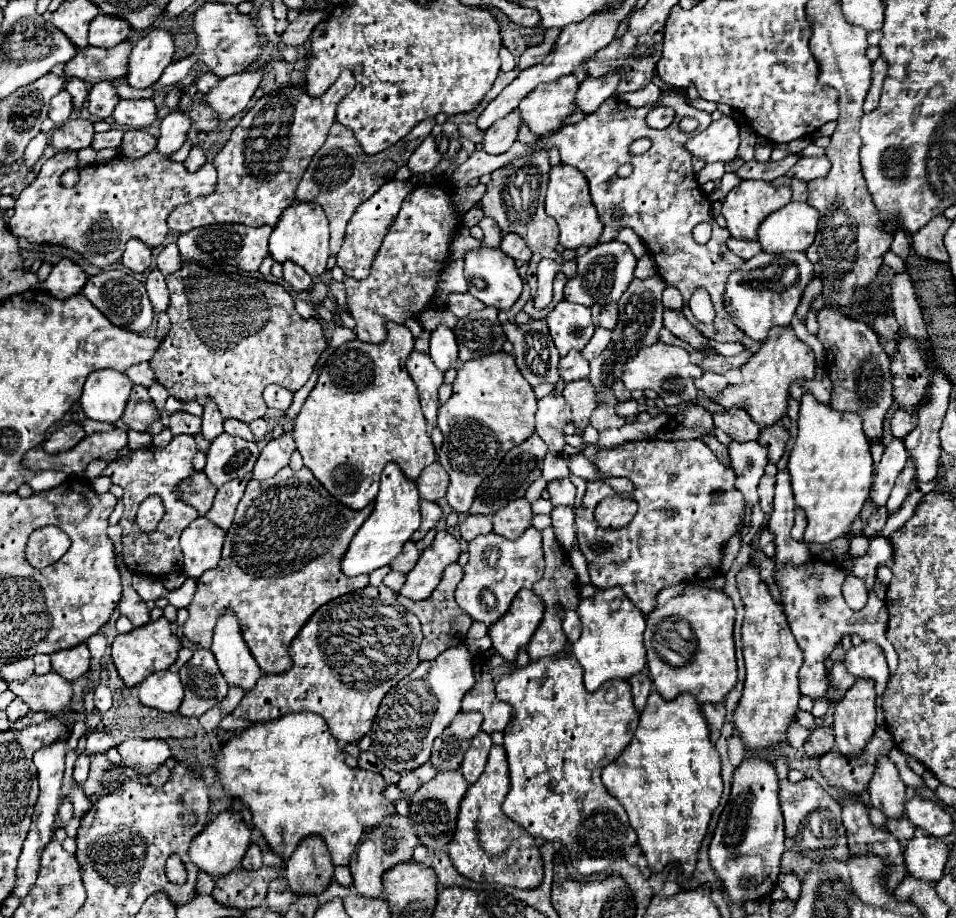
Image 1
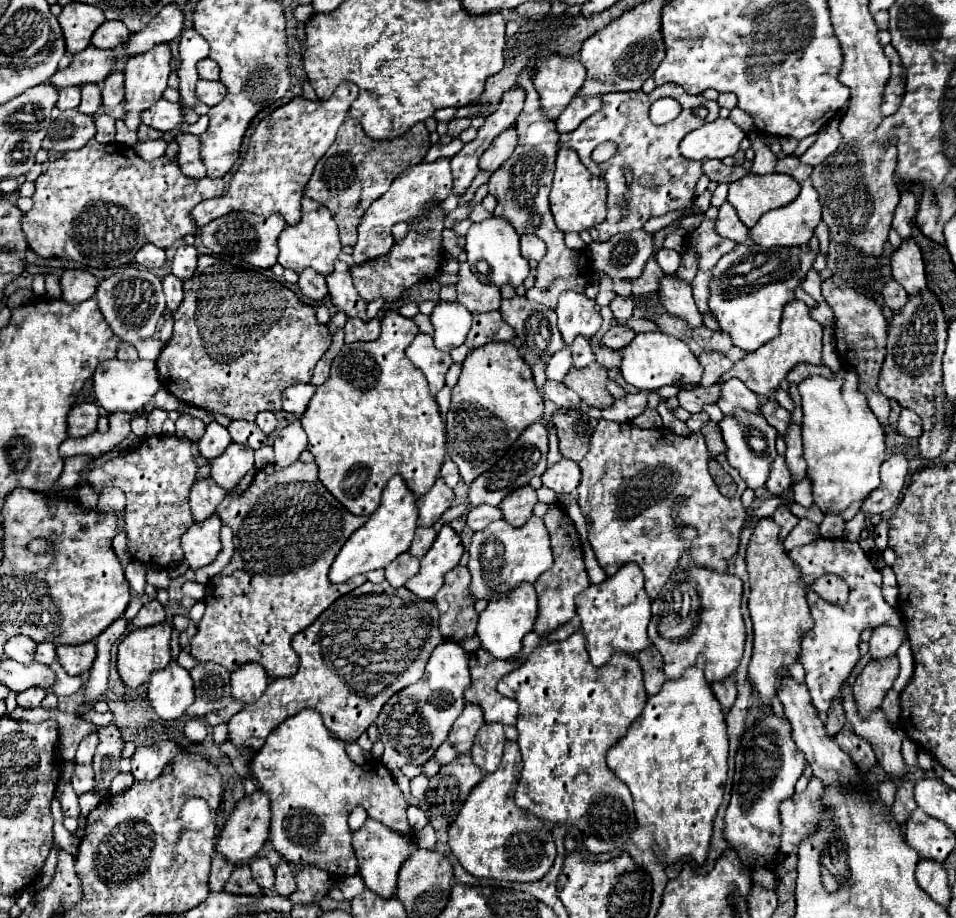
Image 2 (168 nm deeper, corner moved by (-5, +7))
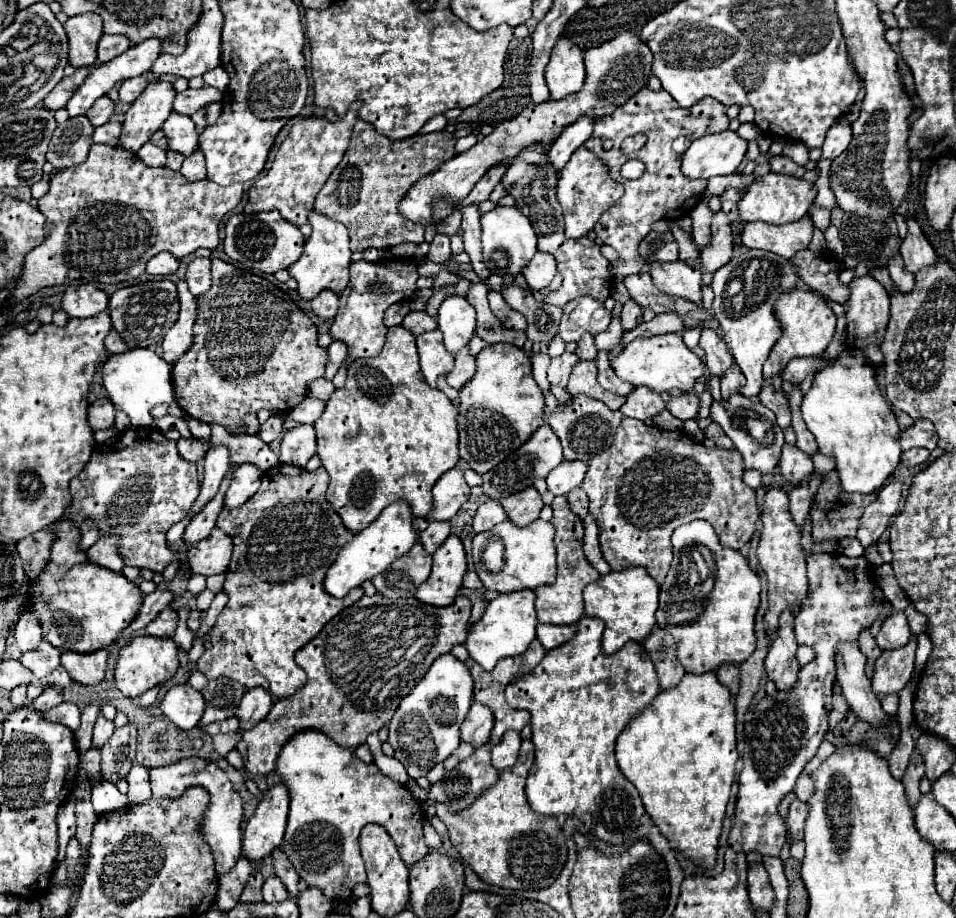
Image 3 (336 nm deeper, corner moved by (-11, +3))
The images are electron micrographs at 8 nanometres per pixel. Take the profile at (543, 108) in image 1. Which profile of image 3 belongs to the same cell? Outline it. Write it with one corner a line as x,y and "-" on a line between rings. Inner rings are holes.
562,38
556,42
550,54
550,62
546,66
546,84
550,88
550,96
554,100
560,100
568,94
574,94
582,88
586,78
584,72
584,60
582,60
582,50

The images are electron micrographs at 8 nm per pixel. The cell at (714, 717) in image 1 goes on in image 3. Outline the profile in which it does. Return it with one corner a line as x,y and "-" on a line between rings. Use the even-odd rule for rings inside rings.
722,664
716,674
718,674
718,680
724,686
728,686
728,690
732,692
732,696
736,696
738,690
740,690
740,672
738,672
738,666
734,666
734,664

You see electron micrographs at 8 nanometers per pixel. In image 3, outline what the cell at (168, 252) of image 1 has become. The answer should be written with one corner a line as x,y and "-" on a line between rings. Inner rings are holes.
196,258
188,264
186,284
194,296
200,296
210,288
210,258

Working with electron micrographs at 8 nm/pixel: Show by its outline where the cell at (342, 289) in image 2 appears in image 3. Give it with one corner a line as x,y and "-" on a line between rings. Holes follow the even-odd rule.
396,258
396,260
382,262
382,264
366,262
366,260
358,260
350,264
350,282
346,290
340,294
340,308
330,328
334,340
342,340
348,344
350,362
352,358
380,354
386,342
384,332
388,332
382,324
384,312
388,306
408,300
416,290
416,280
418,280
416,264
410,258
-
378,268
386,268
386,278
382,270

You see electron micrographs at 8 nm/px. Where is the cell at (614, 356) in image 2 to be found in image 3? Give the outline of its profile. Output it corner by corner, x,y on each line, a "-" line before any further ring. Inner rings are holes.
614,318
614,320
610,322
610,326
608,326
606,332
594,336
594,338
596,338
596,348
598,348
598,350
608,350
608,352
612,352
612,350
620,344
622,332
624,332
624,328
622,328
620,320

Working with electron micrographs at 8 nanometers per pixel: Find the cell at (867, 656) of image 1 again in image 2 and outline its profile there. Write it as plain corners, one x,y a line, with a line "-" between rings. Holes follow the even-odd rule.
880,626
872,632
870,638
870,656
872,658
886,658
896,654
896,650
900,648
900,644
906,640
906,628
898,626
898,628
888,628
888,626

